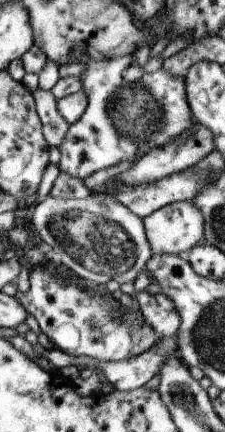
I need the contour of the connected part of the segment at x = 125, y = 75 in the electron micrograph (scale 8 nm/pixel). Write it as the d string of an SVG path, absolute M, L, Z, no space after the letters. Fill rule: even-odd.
M86 54L80 56L84 72L79 77L88 104L82 116L70 125L59 146L61 172L84 179L124 160L138 160L194 128L196 120L186 98L184 77L172 76L161 69L150 74L134 64L132 56L106 60L90 60Z

